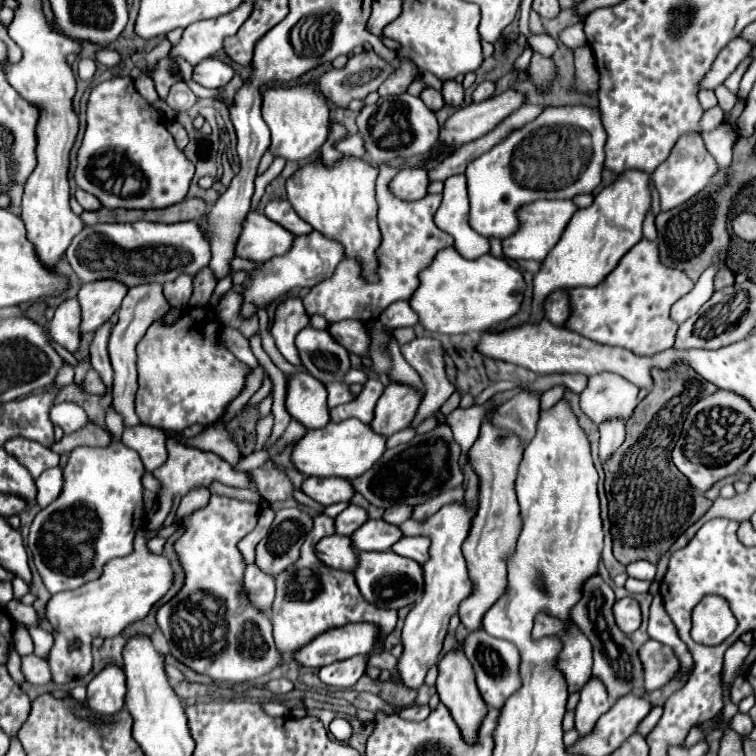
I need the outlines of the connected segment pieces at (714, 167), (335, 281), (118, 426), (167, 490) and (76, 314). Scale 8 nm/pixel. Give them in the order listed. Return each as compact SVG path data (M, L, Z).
M694 131L682 135L676 141L676 145L672 147L670 157L664 163L660 163L660 167L652 173L652 179L656 183L656 189L660 191L662 211L672 209L672 207L678 207L678 205L686 203L688 199L692 199L694 195L698 195L704 187L710 185L710 181L712 181L712 177L716 173L718 173L718 163L708 153L702 135L700 133L694 133Z
M384 165L380 167L378 179L376 179L376 199L378 199L378 225L382 233L382 243L376 249L376 261L378 261L378 281L366 281L362 265L358 265L356 259L344 259L332 279L326 279L324 283L318 283L312 287L312 291L302 299L306 313L322 315L330 323L354 319L362 323L370 323L380 317L380 313L394 301L408 299L420 285L420 271L424 271L438 251L446 247L454 247L454 239L442 231L434 223L434 213L438 211L442 201L442 194L426 195L420 201L404 201L392 195L390 181L406 167L392 167Z
M111 410L106 415L105 424L111 434L112 441L120 442L122 433L125 429L122 416Z
M168 439L166 447L168 447L168 461L154 471L154 477L160 481L160 491L158 491L158 511L148 515L148 521L146 521L146 529L148 531L154 531L154 529L162 527L164 519L168 517L168 513L172 509L172 497L174 495L186 495L196 485L206 485L208 487L212 481L220 481L220 483L224 483L228 487L252 489L254 493L258 493L256 481L254 481L250 471L236 471L232 465L228 465L218 455L206 453L206 451L198 451L198 449L192 449L192 447L184 447L178 441L174 441L174 439Z
M66 299L50 321L50 335L58 345L68 349L70 353L76 353L80 345L80 323L82 311L78 299Z

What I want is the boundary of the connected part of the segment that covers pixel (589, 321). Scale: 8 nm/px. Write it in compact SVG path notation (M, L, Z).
M644 237L620 259L618 267L604 283L570 291L572 319L566 327L602 345L618 345L636 351L638 355L652 355L674 345L678 323L670 319L670 307L692 291L692 287L694 283L684 271L660 263L656 243Z

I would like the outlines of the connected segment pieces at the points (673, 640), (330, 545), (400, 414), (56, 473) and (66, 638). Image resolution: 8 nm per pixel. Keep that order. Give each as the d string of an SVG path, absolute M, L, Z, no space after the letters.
M660 594L653 596L652 603L649 608L649 619L648 619L648 635L668 647L672 647L672 651L676 653L678 661L680 661L680 671L676 673L676 679L680 677L686 677L692 669L692 655L690 651L686 649L684 641L678 637L676 633L676 627L674 623L670 621L670 617L665 611L664 602Z
M344 535L324 537L316 545L316 555L322 563L326 563L332 569L354 571L358 565L358 551L352 547L352 539Z
M390 381L390 385L384 389L382 397L376 403L376 415L370 423L372 429L384 435L394 435L396 431L410 427L422 401L420 397L422 395L418 389Z
M53 467L44 471L35 481L38 487L38 495L36 495L36 503L40 507L48 507L60 493L64 487L64 473L62 467Z
M144 527L136 531L134 551L128 557L112 559L104 565L104 573L78 589L62 591L50 597L46 619L54 625L54 645L46 655L54 683L66 683L88 675L92 669L92 639L116 637L124 627L148 615L150 607L170 589L172 569L168 559L156 557L146 549Z

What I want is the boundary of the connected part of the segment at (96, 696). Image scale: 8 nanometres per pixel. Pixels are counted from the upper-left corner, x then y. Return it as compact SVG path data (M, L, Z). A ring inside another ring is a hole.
M108 663L90 683L86 703L100 715L112 715L124 707L126 675L116 663Z

